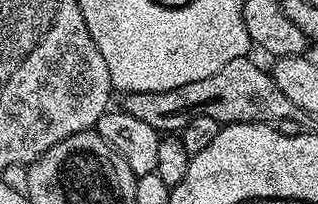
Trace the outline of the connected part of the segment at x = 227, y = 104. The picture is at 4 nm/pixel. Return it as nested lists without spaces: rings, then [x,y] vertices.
[[[247,56],[237,58],[236,60],[228,60],[228,64],[224,64],[224,68],[220,68],[220,72],[212,72],[212,76],[204,76],[204,80],[196,80],[192,84],[184,84],[180,88],[172,88],[168,92],[144,92],[143,94],[127,94],[120,102],[121,109],[128,112],[128,116],[136,116],[136,120],[140,120],[143,124],[152,124],[152,128],[156,128],[160,132],[181,132],[193,117],[210,116],[221,124],[229,124],[231,122],[265,122],[267,124],[282,124],[285,118],[299,117],[300,111],[292,104],[292,100],[288,100],[288,96],[284,96],[284,92],[280,92],[280,88],[276,88],[274,83],[273,73],[261,70],[256,63],[253,62],[253,57]]]

